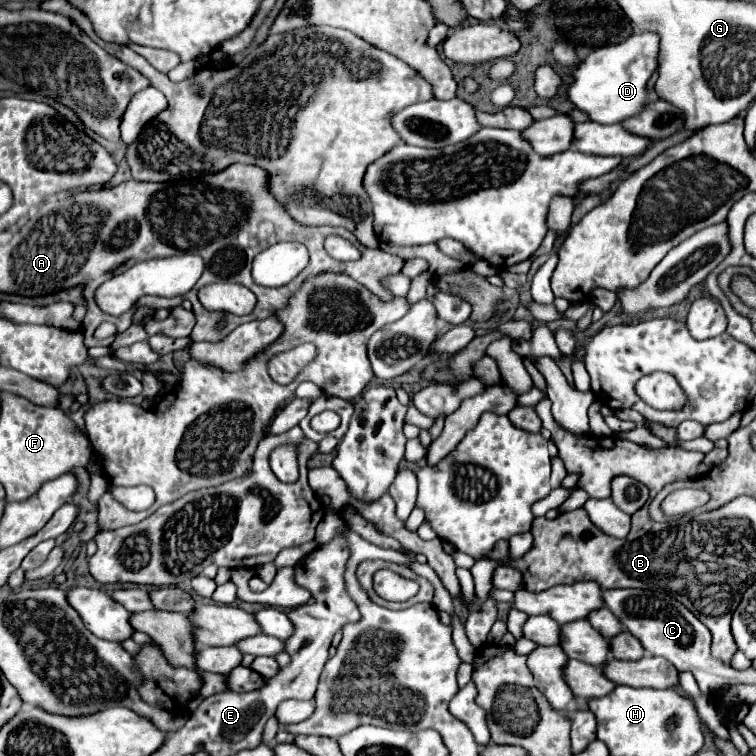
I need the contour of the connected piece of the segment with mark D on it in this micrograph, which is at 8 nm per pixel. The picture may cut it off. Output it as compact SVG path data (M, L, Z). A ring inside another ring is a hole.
M636 32L628 40L612 46L604 46L588 54L588 58L574 70L574 82L568 88L570 102L588 112L594 122L616 124L630 116L640 114L656 92L648 88L658 64L658 36Z

